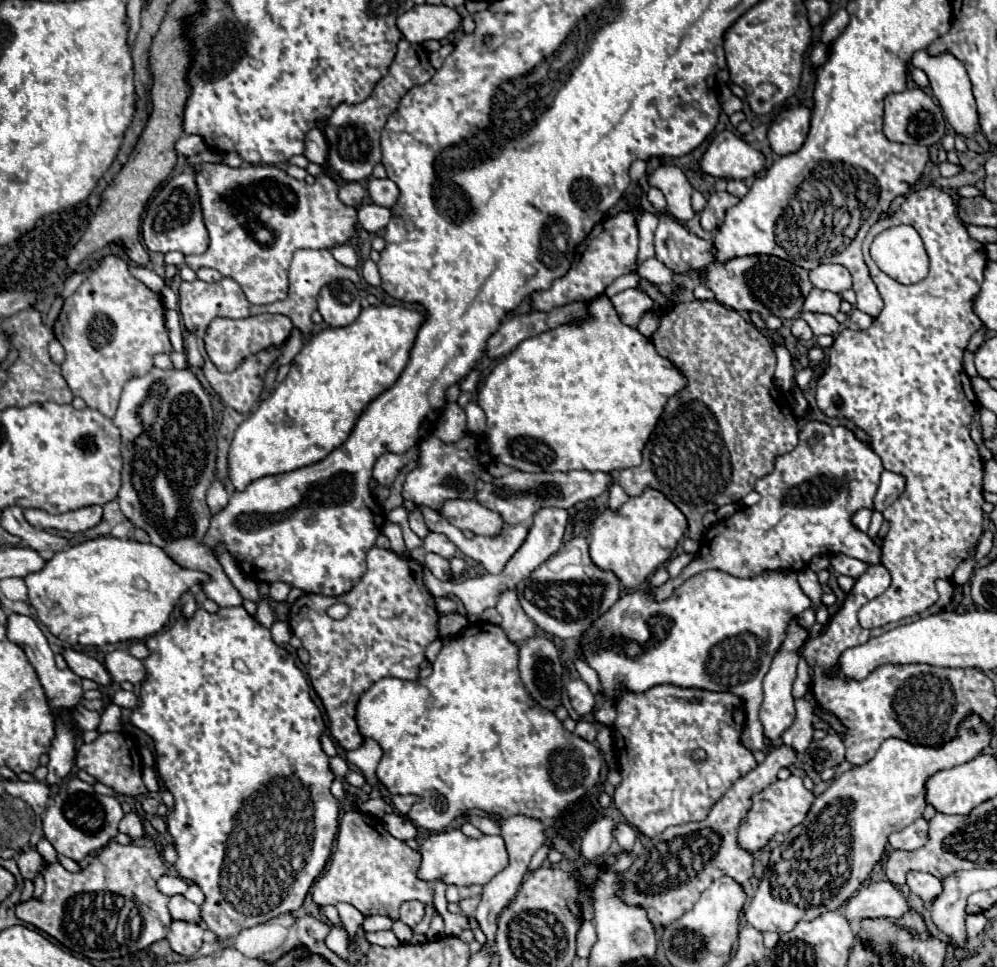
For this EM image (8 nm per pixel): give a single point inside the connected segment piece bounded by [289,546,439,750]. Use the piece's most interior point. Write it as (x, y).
(392, 618)

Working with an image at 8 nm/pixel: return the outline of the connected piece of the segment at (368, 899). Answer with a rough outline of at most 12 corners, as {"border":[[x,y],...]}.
{"border":[[359,810],[315,882],[319,906],[399,918],[433,902],[421,854]]}

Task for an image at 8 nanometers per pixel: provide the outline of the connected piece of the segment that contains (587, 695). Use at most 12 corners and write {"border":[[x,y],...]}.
{"border":[[583,680],[567,684],[573,710],[585,716],[595,708],[595,698]]}

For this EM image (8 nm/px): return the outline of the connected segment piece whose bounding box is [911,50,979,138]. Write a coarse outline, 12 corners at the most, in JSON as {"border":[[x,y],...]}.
{"border":[[951,54],[911,56],[943,116],[965,138],[979,118],[965,66]]}

